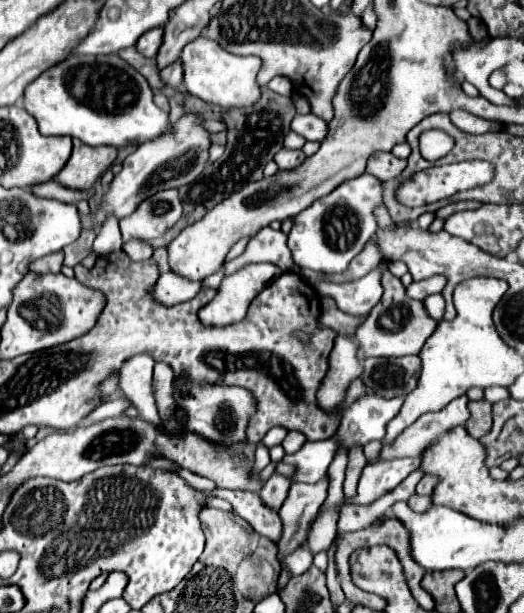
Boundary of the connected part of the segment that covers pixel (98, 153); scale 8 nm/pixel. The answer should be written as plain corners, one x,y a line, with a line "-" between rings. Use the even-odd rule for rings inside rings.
74,139
72,157
54,179
70,189
88,191
92,189
94,181
108,167
112,167
116,155
118,155
116,147
88,147
86,143
80,143
80,139

